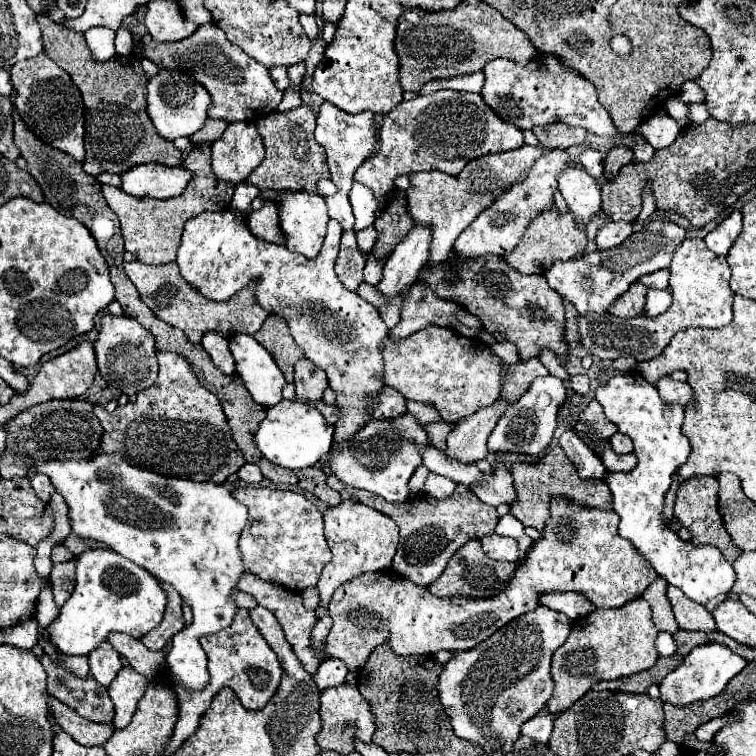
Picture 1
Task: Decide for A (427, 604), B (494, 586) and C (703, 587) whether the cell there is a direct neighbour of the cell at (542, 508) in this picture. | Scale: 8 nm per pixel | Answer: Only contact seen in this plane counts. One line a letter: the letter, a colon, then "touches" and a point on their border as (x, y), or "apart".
A: touches (571, 502)
B: apart
C: touches (611, 493)

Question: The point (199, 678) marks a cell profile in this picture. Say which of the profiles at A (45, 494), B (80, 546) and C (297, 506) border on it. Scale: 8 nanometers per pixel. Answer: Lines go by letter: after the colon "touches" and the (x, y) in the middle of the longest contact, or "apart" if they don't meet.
A: touches (49, 478)
B: touches (87, 539)
C: touches (243, 527)

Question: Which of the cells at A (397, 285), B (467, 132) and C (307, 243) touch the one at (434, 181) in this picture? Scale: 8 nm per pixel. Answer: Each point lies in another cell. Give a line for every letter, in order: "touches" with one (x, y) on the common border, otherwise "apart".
A: touches (431, 240)
B: touches (467, 163)
C: apart

